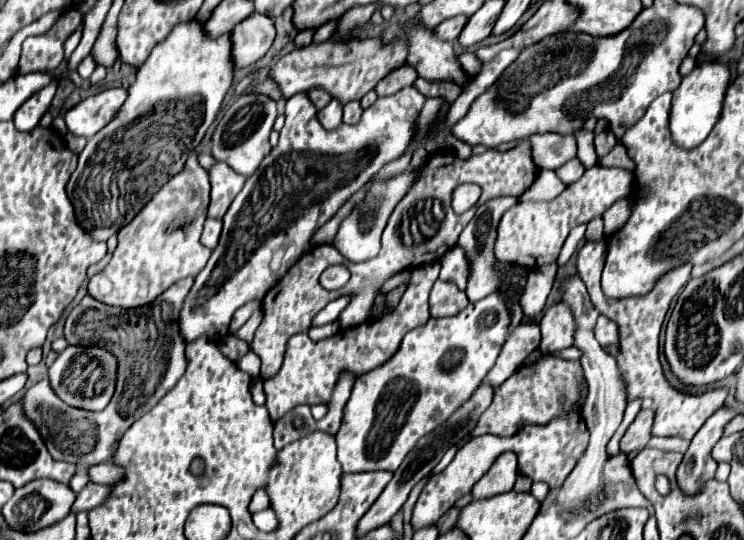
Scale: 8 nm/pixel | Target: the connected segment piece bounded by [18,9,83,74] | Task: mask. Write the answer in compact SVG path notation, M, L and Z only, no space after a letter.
M75 9L64 11L54 26L38 36L28 36L22 44L20 74L46 72L58 68L64 60L64 40L78 28L83 16Z

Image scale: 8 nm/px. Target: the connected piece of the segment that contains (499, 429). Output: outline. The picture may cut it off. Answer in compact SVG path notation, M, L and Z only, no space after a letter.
M542 356L536 364L524 364L510 376L502 386L496 388L492 404L478 418L478 424L472 428L472 436L496 434L496 436L512 436L520 428L528 424L546 424L554 416L560 416L564 408L580 406L578 382L582 380L582 368L578 362L560 360L552 356Z

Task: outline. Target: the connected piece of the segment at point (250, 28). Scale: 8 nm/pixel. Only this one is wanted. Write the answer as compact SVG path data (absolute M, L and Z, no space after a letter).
M250 14L232 32L232 64L234 68L244 68L260 60L274 40L274 20L264 14Z

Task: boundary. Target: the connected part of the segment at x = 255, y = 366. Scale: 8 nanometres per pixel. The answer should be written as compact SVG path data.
M250 350L246 356L242 356L240 360L236 360L236 366L242 368L244 372L248 372L250 376L260 376L260 358Z

